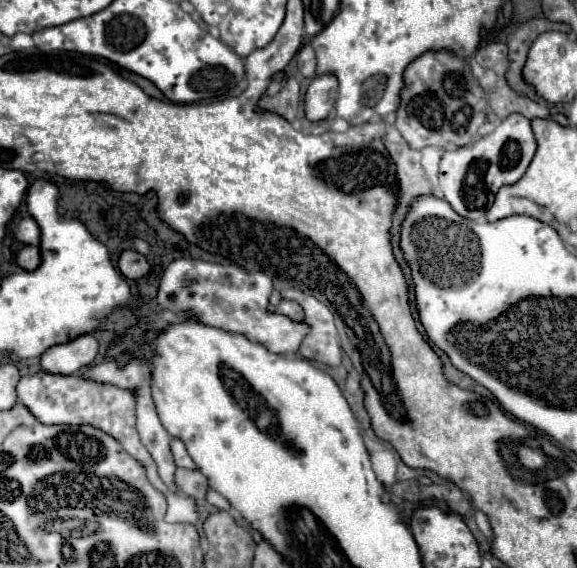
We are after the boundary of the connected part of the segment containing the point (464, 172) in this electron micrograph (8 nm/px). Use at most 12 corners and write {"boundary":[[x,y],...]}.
{"boundary":[[510,114],[488,136],[446,150],[444,200],[464,218],[534,158],[532,124]]}

